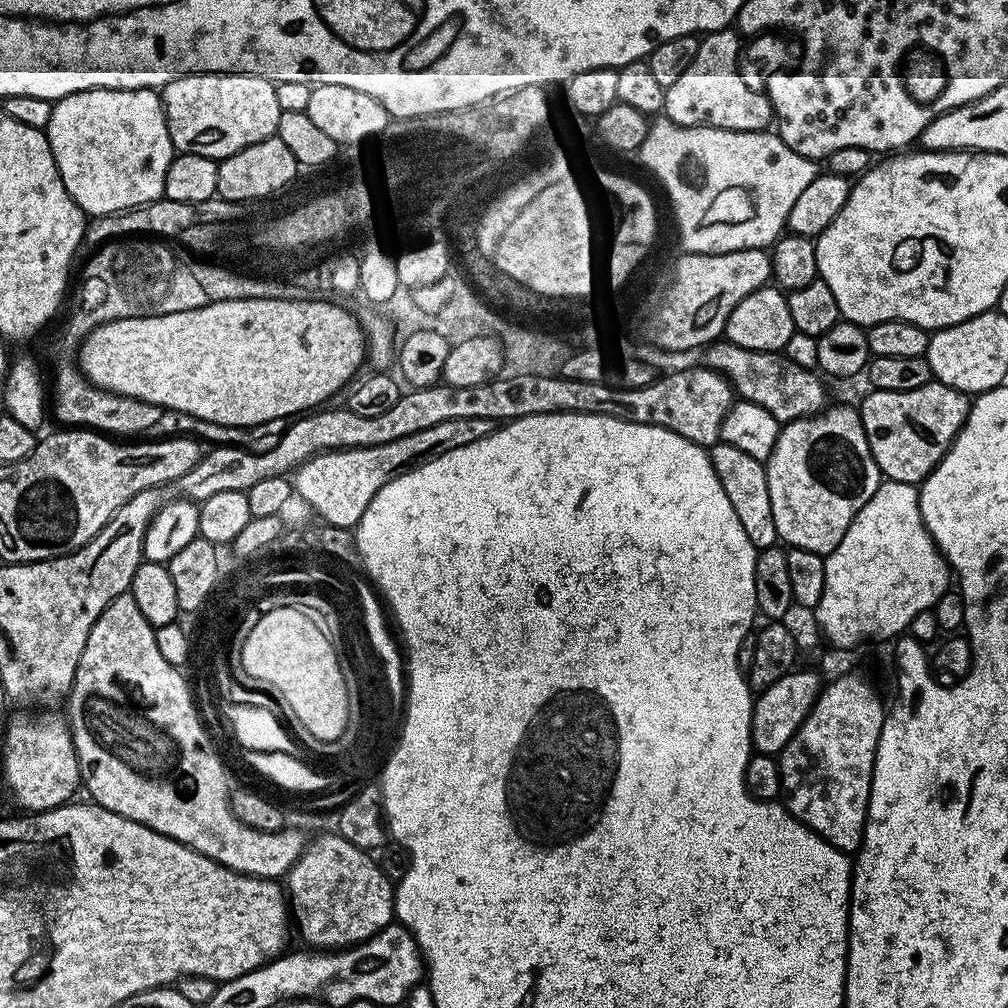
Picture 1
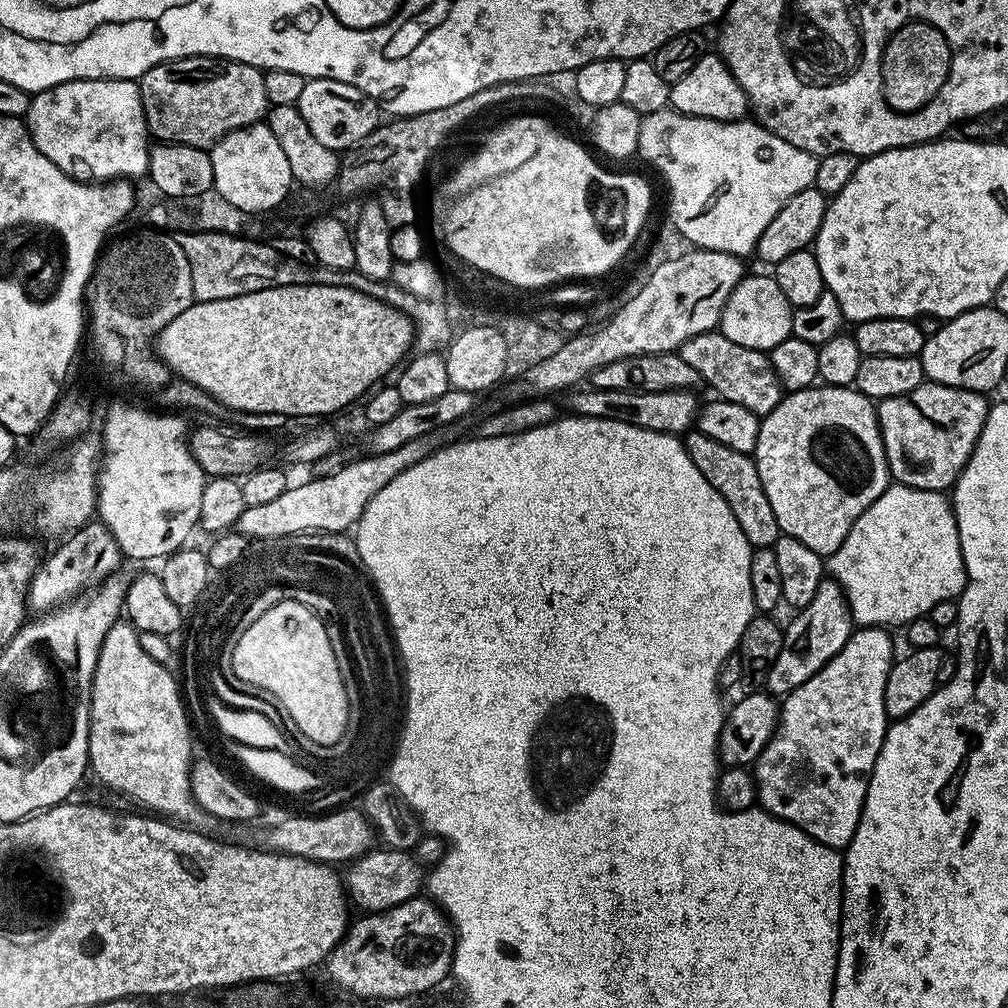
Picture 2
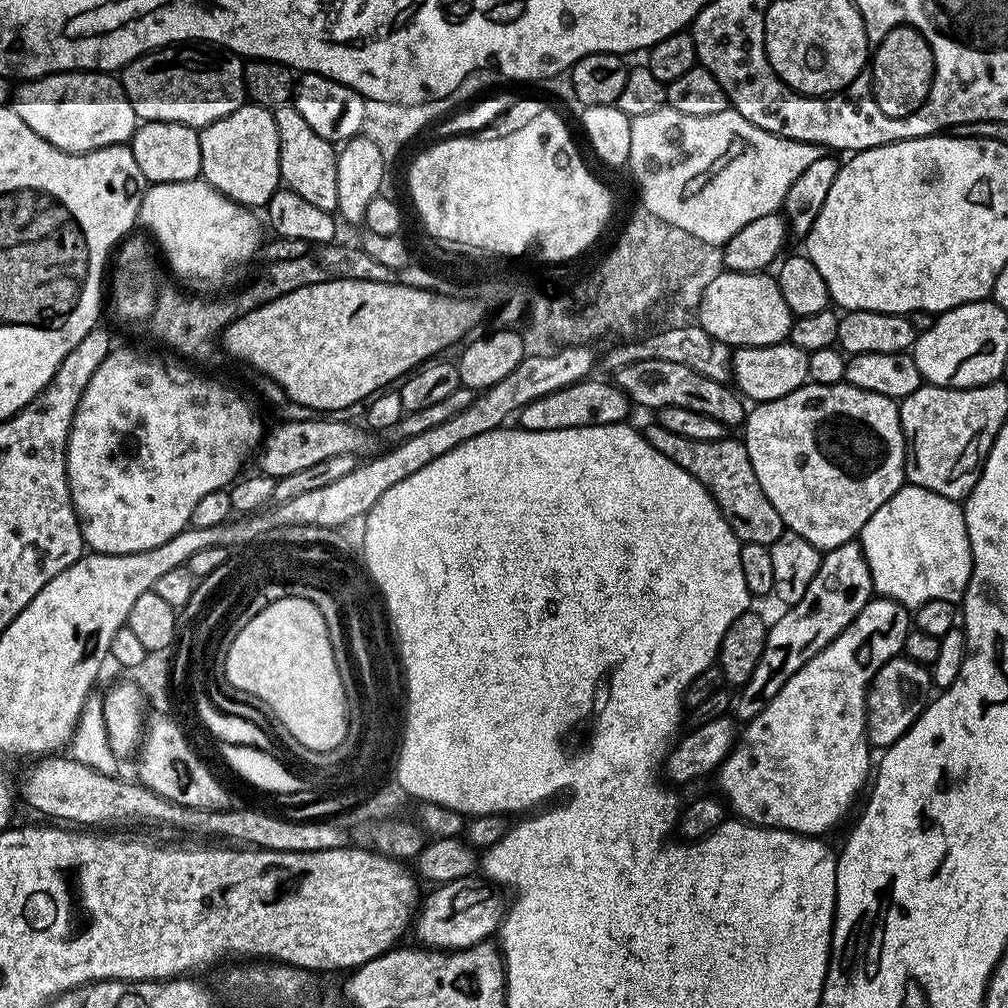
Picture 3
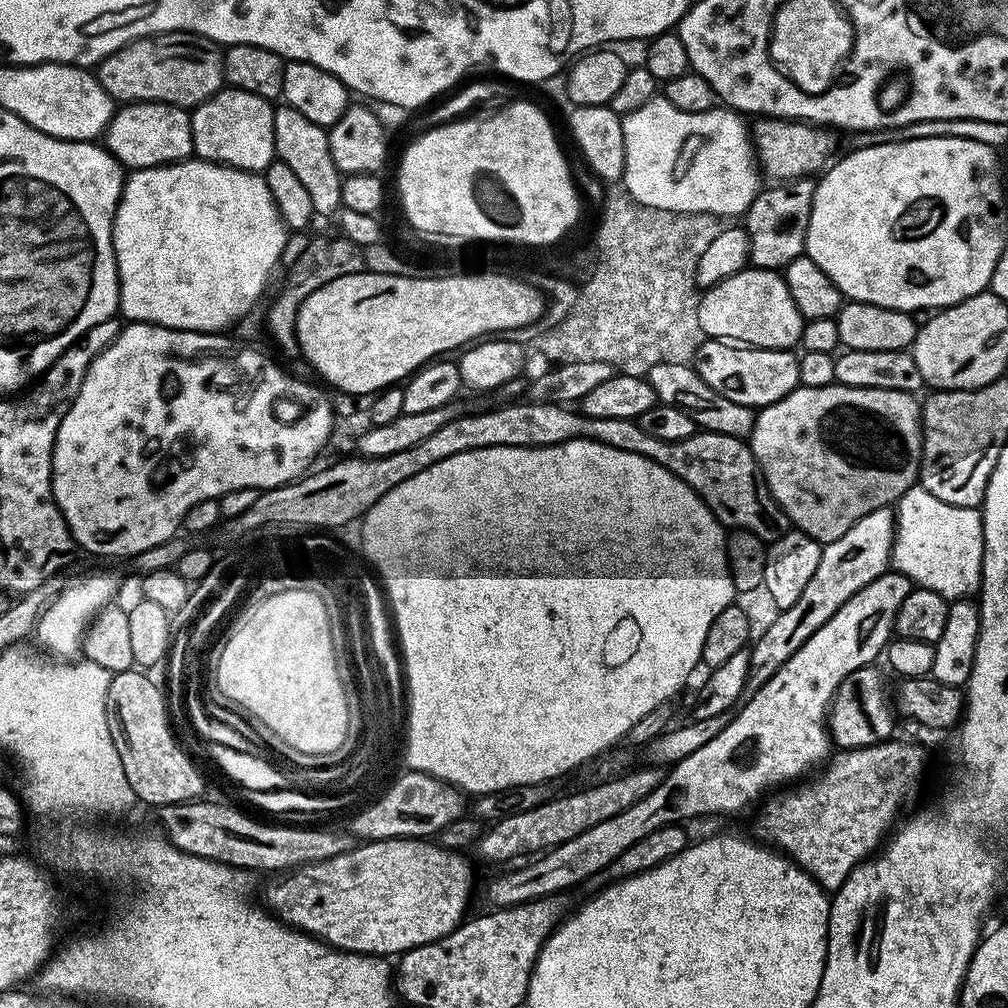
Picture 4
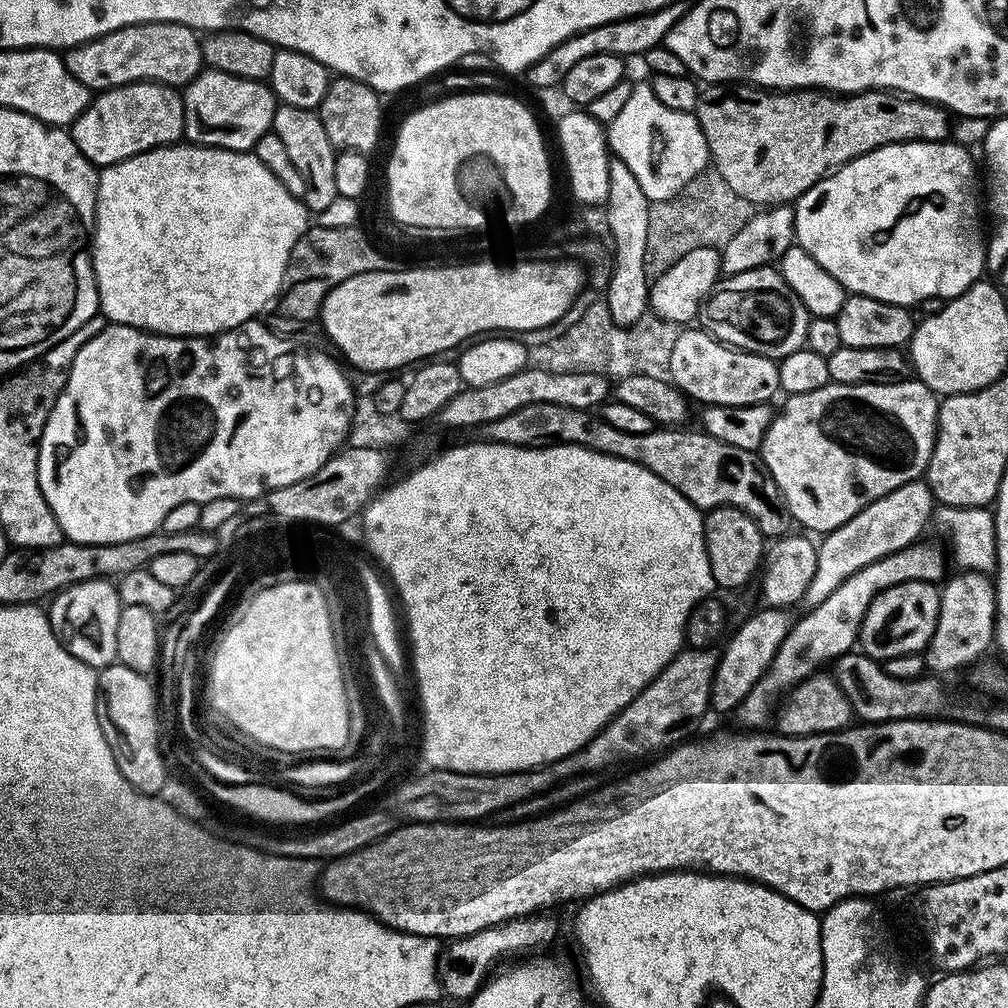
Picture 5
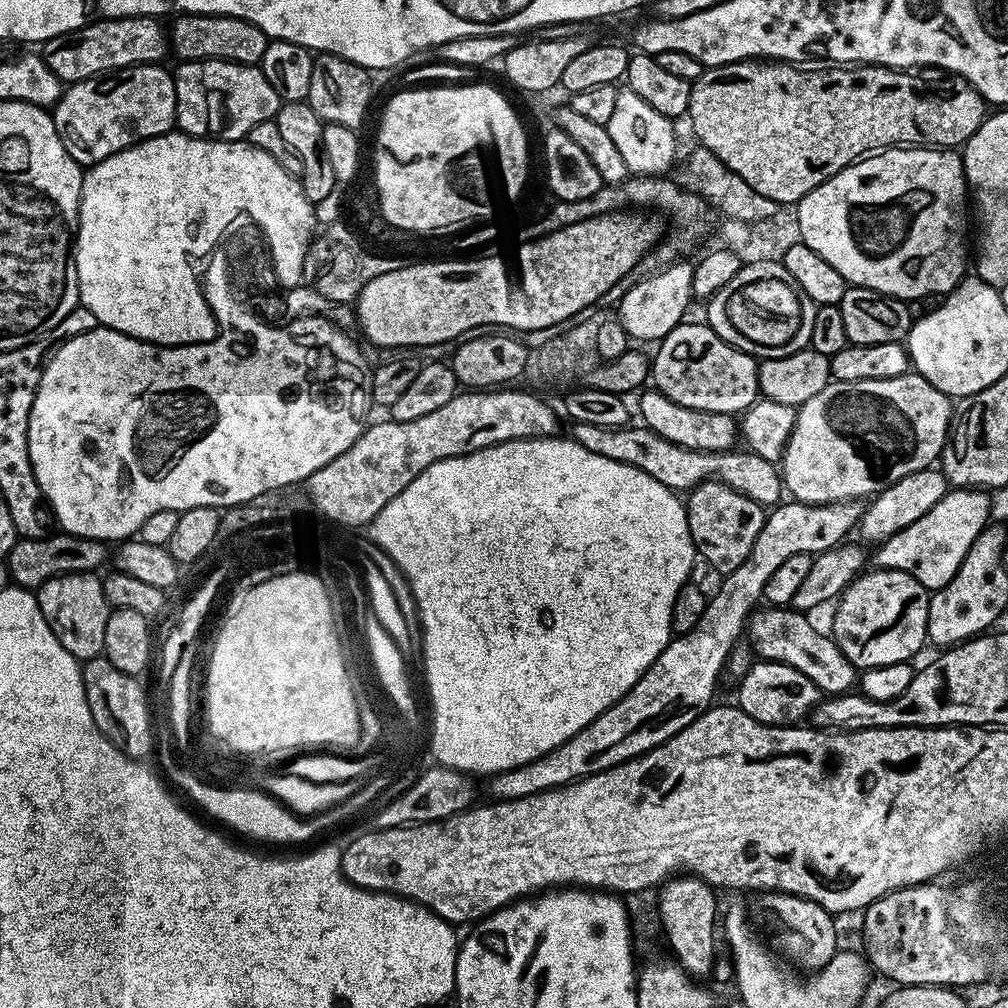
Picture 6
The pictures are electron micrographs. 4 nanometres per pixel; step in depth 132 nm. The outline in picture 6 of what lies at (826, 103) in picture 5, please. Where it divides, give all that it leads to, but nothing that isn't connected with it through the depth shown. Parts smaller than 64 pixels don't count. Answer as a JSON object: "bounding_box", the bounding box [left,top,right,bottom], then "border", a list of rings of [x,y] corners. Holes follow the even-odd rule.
{"bounding_box":[687,60,986,206],"border":[[[742,60],[736,64],[736,96],[704,96],[704,100],[696,100],[693,92],[690,94],[690,106],[687,117],[692,122],[692,128],[703,147],[708,148],[719,157],[720,161],[731,170],[739,174],[756,192],[768,196],[781,206],[795,205],[810,190],[816,189],[822,182],[840,173],[842,169],[857,160],[877,151],[883,151],[897,146],[935,146],[945,150],[955,149],[967,142],[980,128],[980,123],[986,119],[986,101],[967,82],[962,82],[960,77],[951,74],[941,75],[941,80],[923,80],[923,75],[912,70],[900,70],[895,73],[896,80],[880,80],[882,70],[877,64],[867,66],[832,66],[826,70],[810,71],[810,68],[787,64],[784,61],[769,62],[757,60]]]}

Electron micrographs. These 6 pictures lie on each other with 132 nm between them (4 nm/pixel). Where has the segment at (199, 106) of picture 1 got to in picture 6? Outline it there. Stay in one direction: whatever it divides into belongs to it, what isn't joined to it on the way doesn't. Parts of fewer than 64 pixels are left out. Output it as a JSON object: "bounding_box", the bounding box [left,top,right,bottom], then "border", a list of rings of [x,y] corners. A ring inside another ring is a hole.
{"bounding_box":[42,16,170,86],"border":[[[119,16],[113,20],[107,18],[103,20],[94,20],[91,24],[82,26],[73,32],[58,34],[54,38],[43,41],[42,55],[46,66],[60,80],[61,85],[67,86],[77,84],[86,78],[102,76],[105,72],[117,72],[130,66],[139,64],[160,64],[163,56],[166,57],[170,52],[170,36],[159,19],[154,16]]]}

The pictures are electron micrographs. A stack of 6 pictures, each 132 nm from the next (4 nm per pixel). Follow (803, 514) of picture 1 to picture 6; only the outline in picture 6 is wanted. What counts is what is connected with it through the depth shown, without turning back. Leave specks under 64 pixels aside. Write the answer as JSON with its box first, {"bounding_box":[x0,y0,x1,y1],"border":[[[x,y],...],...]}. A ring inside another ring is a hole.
{"bounding_box":[782,370,953,504],"border":[[[912,370],[908,371],[905,376],[899,376],[898,378],[863,380],[862,382],[832,380],[821,392],[814,394],[814,398],[810,398],[804,404],[799,405],[796,414],[796,425],[788,439],[788,444],[784,448],[784,459],[782,461],[783,487],[791,499],[798,500],[802,504],[837,504],[843,500],[863,501],[865,498],[871,498],[875,496],[877,492],[889,488],[894,482],[906,478],[906,474],[914,474],[918,470],[937,463],[938,457],[944,450],[944,441],[947,440],[952,427],[953,411],[953,397],[947,396],[945,392],[938,390],[930,382],[926,382],[924,376]]]}

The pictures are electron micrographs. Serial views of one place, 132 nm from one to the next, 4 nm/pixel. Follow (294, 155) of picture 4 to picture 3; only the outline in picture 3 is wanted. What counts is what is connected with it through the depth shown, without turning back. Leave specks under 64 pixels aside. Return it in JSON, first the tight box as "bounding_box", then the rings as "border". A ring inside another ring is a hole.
{"bounding_box":[272,103,338,213],"border":[[[295,103],[279,104],[272,117],[278,126],[278,146],[280,147],[280,179],[283,187],[294,190],[294,194],[302,194],[306,202],[318,206],[318,210],[335,213],[338,208],[337,149],[333,141],[322,138],[298,114]]]}

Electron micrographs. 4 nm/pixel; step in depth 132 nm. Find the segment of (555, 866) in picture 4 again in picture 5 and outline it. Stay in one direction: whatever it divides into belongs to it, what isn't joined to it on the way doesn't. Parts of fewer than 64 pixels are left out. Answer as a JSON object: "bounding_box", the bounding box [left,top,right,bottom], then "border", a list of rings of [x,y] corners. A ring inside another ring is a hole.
{"bounding_box":[738,543,945,729],"border":[[[924,543],[911,544],[878,562],[870,562],[870,566],[862,566],[858,574],[850,574],[850,578],[846,578],[846,582],[842,582],[838,590],[831,592],[818,606],[808,608],[805,616],[801,620],[799,617],[793,623],[768,672],[740,704],[738,717],[740,716],[745,729],[763,729],[767,725],[764,723],[767,720],[769,723],[773,719],[774,705],[781,694],[795,688],[801,680],[807,680],[819,669],[816,668],[819,664],[824,664],[827,660],[828,663],[835,662],[839,656],[844,656],[857,647],[860,638],[860,623],[864,620],[870,602],[879,592],[886,591],[890,586],[898,586],[902,582],[921,580],[927,584],[936,584],[945,579],[945,549]]]}

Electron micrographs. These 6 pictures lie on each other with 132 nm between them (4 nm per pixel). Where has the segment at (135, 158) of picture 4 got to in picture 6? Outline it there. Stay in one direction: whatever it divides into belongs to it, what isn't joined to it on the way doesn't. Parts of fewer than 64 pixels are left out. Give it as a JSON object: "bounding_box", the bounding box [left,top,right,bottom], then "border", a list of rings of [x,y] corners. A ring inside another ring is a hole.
{"bounding_box":[51,64,176,166],"border":[[[139,64],[117,72],[105,72],[102,76],[67,85],[51,113],[58,138],[62,138],[62,146],[66,146],[70,158],[82,166],[91,166],[138,142],[173,131],[176,122],[176,82],[173,73],[169,69],[167,72],[160,64]]]}

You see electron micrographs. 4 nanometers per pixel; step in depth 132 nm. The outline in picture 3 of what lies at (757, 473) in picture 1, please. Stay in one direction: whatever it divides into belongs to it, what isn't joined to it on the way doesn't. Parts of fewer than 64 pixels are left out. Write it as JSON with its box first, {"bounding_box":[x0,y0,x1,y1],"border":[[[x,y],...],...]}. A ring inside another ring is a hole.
{"bounding_box":[643,422,785,546],"border":[[[652,422],[649,428],[643,429],[646,442],[658,450],[658,454],[666,454],[670,462],[682,466],[714,498],[720,513],[728,519],[734,534],[745,544],[766,544],[771,546],[785,532],[785,526],[778,510],[770,506],[770,498],[762,494],[762,486],[758,486],[758,474],[754,474],[754,466],[750,466],[750,454],[746,454],[743,443],[739,439],[725,438],[714,442],[698,442],[694,438],[682,438],[682,434],[673,434],[659,422]]]}

